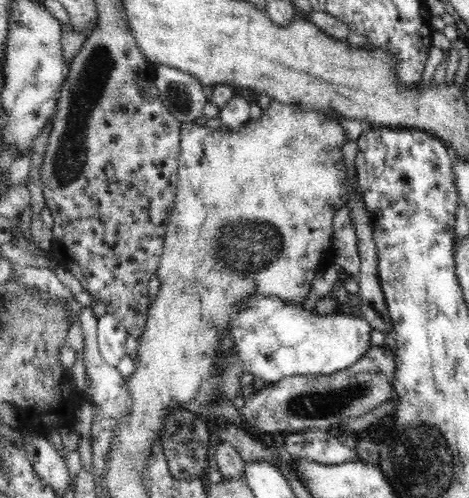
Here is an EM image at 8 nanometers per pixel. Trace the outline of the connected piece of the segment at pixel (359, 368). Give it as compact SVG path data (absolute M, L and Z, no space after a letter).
M387 346L368 349L349 369L332 376L292 376L263 387L240 407L242 421L266 432L272 440L272 432L302 432L307 429L327 431L343 425L348 418L360 418L370 410L388 402L394 396L395 356Z

